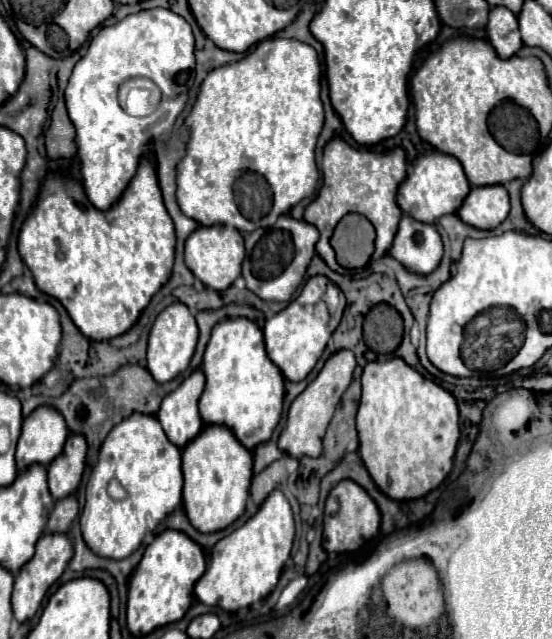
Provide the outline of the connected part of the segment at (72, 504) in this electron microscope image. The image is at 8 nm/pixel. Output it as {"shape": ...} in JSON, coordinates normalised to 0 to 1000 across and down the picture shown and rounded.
{"shape":[[[121,776],[114,782],[103,782],[100,795],[96,795],[92,808],[89,808],[89,817],[85,817],[85,833],[121,836],[125,823],[136,814],[139,804],[143,804],[143,789],[139,789],[136,776]]]}

